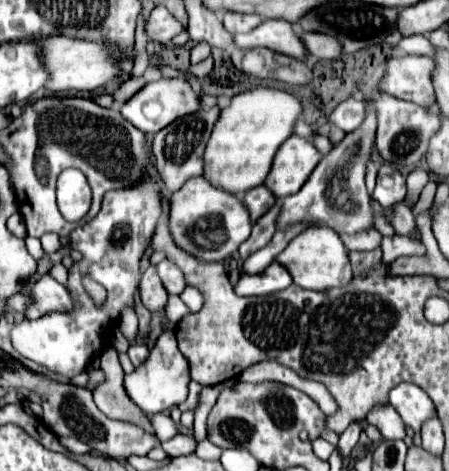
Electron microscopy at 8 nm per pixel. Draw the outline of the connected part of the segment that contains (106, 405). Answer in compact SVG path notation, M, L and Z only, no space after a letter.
M106 349L104 355L100 357L100 369L104 371L104 381L94 387L92 393L98 393L98 409L108 417L108 419L118 419L118 421L128 421L144 429L146 433L154 435L152 423L148 419L148 413L144 413L140 407L136 407L126 389L124 389L124 371L122 365L116 357L116 349Z

